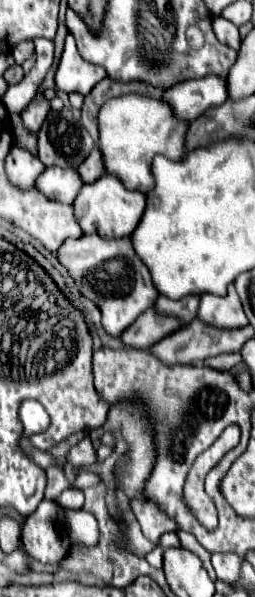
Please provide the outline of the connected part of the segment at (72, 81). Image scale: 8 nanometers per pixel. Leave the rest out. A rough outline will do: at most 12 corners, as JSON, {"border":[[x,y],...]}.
{"border":[[66,36],[56,88],[86,94],[104,76],[102,66],[82,60]]}

